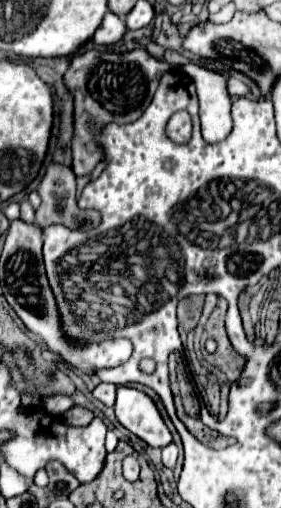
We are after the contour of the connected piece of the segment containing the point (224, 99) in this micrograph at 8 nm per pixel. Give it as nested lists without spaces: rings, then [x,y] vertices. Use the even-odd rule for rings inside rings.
[[[186,64],[182,70],[194,82],[200,100],[200,124],[206,142],[220,142],[232,130],[230,96],[226,90],[226,78],[196,64]]]

